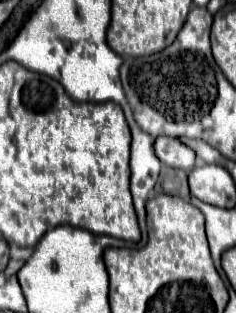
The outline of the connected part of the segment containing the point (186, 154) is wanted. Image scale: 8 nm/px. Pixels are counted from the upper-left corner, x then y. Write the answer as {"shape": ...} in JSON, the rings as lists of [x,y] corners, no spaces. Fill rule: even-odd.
{"shape":[[[158,137],[154,143],[154,149],[156,149],[156,155],[160,157],[160,161],[168,167],[192,171],[194,163],[196,163],[196,153],[190,147],[186,147],[184,143],[180,143],[178,139]]]}

